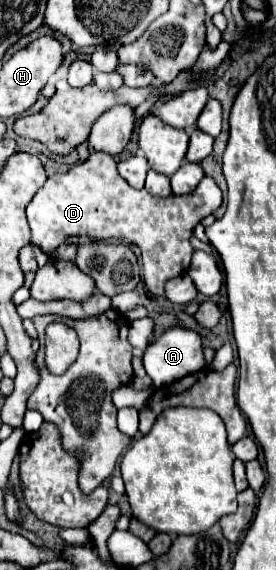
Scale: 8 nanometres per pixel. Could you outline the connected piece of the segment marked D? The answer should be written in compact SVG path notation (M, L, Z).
M92 153L88 161L74 165L66 173L56 173L46 179L46 183L36 191L32 201L26 207L28 223L32 229L32 243L46 255L52 255L52 251L64 243L92 243L102 239L124 239L128 243L134 243L142 251L142 281L146 289L152 295L164 295L164 283L172 277L178 277L188 271L190 259L194 253L194 247L190 245L190 237L194 233L194 227L206 217L212 215L222 205L222 191L218 189L216 181L212 177L204 177L204 181L194 189L194 193L188 195L170 195L170 197L154 197L146 189L136 191L130 187L116 171L116 161L108 153Z

